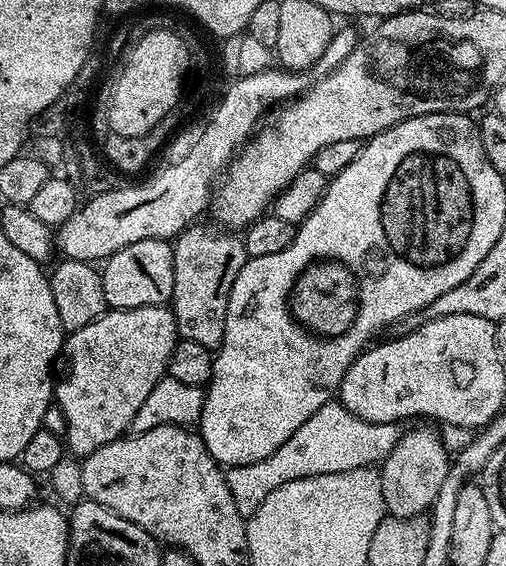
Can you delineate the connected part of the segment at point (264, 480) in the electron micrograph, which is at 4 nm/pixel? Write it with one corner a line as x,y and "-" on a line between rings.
329,403
318,407
274,455
266,455
266,459
258,459
258,463
234,465
227,470
226,476
230,495
234,495
234,507
242,511
257,509
274,491
274,487
282,487
282,483
294,479
306,479
310,475
330,475
338,471
367,469
383,462
386,455
394,447
401,435
396,425
370,423
366,419
358,419
352,413
346,412
339,403

